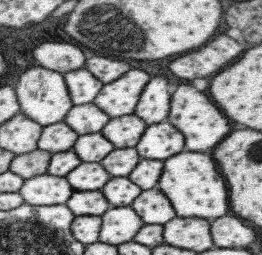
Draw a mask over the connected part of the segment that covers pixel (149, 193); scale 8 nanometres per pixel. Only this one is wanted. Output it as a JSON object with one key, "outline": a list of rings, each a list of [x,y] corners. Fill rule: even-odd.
{"outline":[[[157,187],[142,190],[130,207],[141,217],[144,224],[165,224],[176,217],[175,209]]]}

